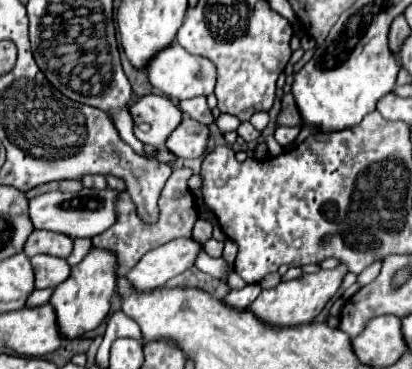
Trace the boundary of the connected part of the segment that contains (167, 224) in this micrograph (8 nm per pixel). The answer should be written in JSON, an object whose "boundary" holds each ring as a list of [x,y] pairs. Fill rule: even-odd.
{"boundary":[[[179,168],[179,170],[173,170],[173,176],[167,180],[163,192],[161,192],[161,198],[159,198],[159,208],[161,208],[161,214],[159,214],[159,222],[149,226],[149,224],[143,224],[139,218],[137,218],[137,212],[135,212],[135,206],[133,202],[129,200],[129,194],[123,194],[119,198],[119,218],[117,222],[103,234],[95,236],[93,238],[93,246],[99,246],[99,248],[107,248],[107,250],[113,250],[119,258],[119,274],[125,276],[127,270],[131,270],[145,252],[169,242],[169,240],[175,240],[175,238],[191,238],[191,232],[193,232],[193,224],[197,222],[199,218],[199,208],[197,208],[197,202],[195,202],[195,196],[193,192],[189,190],[187,186],[187,180],[193,176],[193,172],[189,168]]]}

